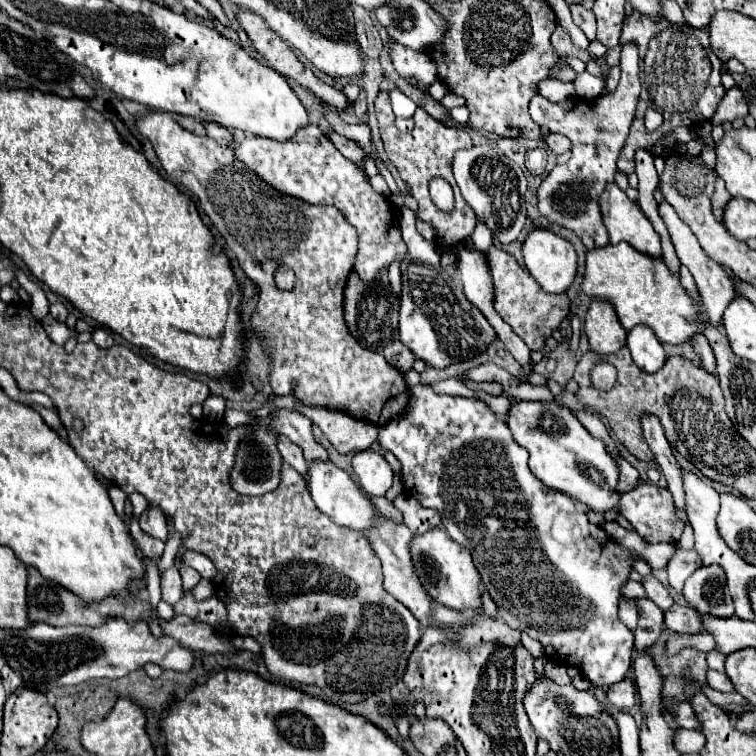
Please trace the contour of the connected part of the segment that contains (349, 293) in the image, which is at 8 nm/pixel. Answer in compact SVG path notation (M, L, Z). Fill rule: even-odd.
M355 270L349 274L347 278L347 286L345 286L345 322L349 332L367 348L373 348L381 354L387 354L387 360L399 370L399 372L407 372L413 368L413 362L417 360L411 350L407 350L407 346L403 346L403 342L399 342L399 294L393 292L387 272L383 270L383 274L379 274L379 278L375 282L371 282L371 286L363 286L363 282L359 282L359 274L355 274Z

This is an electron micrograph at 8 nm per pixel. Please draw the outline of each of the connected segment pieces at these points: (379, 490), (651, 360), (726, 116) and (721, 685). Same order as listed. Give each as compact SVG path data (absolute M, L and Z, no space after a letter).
M361 450L353 456L353 470L361 488L371 496L385 496L393 482L393 470L381 452Z
M633 326L627 336L627 348L643 372L657 372L667 360L663 344L649 326Z
M731 88L727 90L727 94L723 96L717 114L711 118L713 124L723 124L725 120L735 120L735 118L745 118L745 114L749 112L747 102L743 98L743 92L739 88Z
M717 670L707 672L707 684L719 692L733 692L735 690L735 686L731 686L731 680L727 678L727 674L717 672Z

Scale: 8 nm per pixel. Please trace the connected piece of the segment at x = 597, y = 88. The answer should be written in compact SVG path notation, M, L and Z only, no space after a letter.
M589 72L577 74L573 84L575 84L577 96L583 100L595 100L601 96L601 90L603 90L603 80L597 76L591 76Z

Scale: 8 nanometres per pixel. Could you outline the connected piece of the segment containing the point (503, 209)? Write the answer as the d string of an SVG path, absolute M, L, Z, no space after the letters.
M481 144L481 146L471 146L455 152L453 174L467 204L491 228L497 246L505 246L513 242L521 234L527 218L525 200L523 200L527 190L527 180L523 170L513 160L509 160L503 152L499 152L499 148L491 144Z

